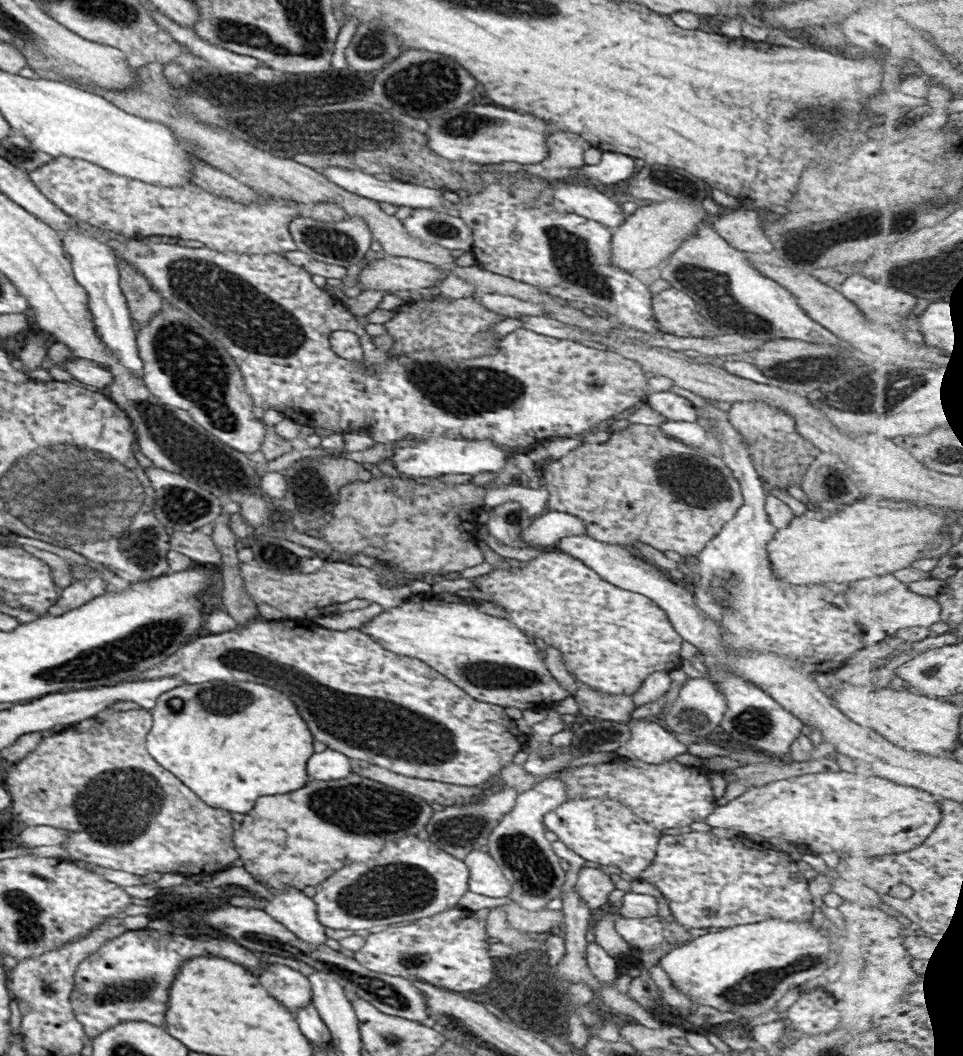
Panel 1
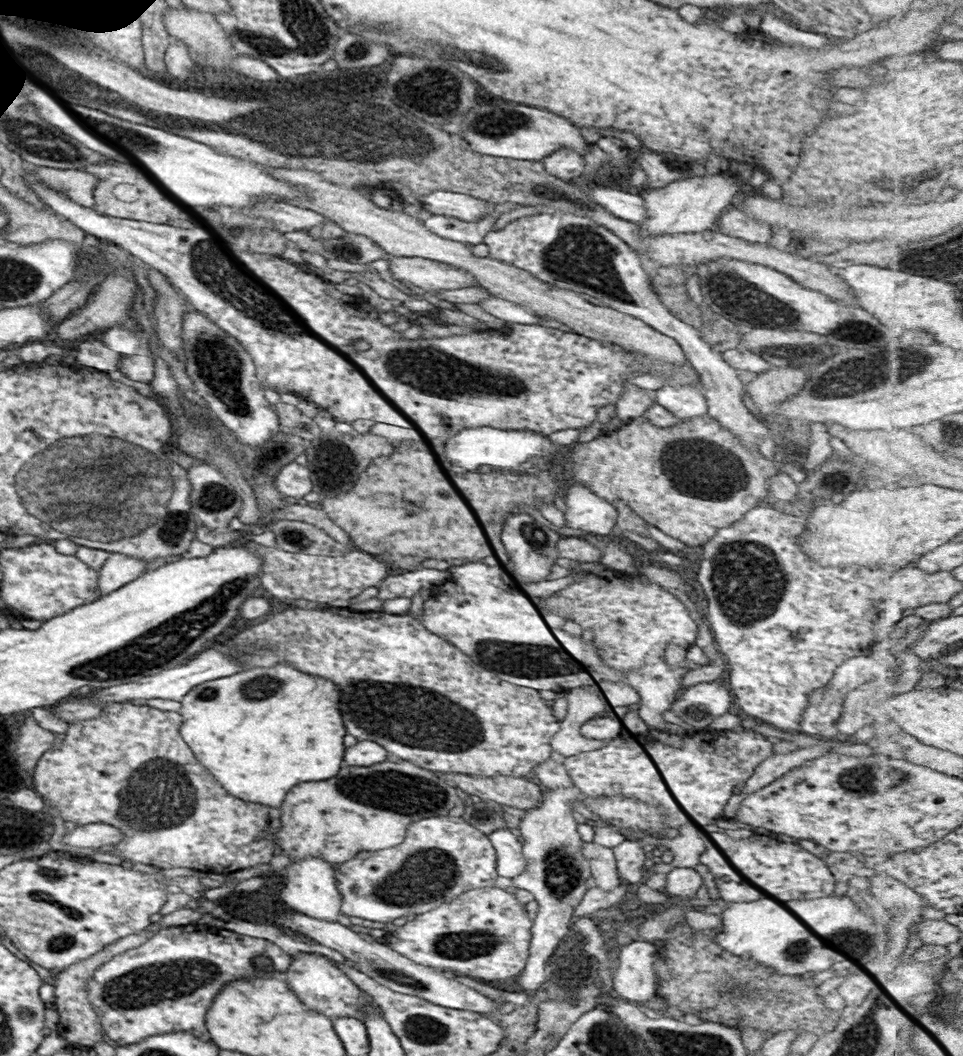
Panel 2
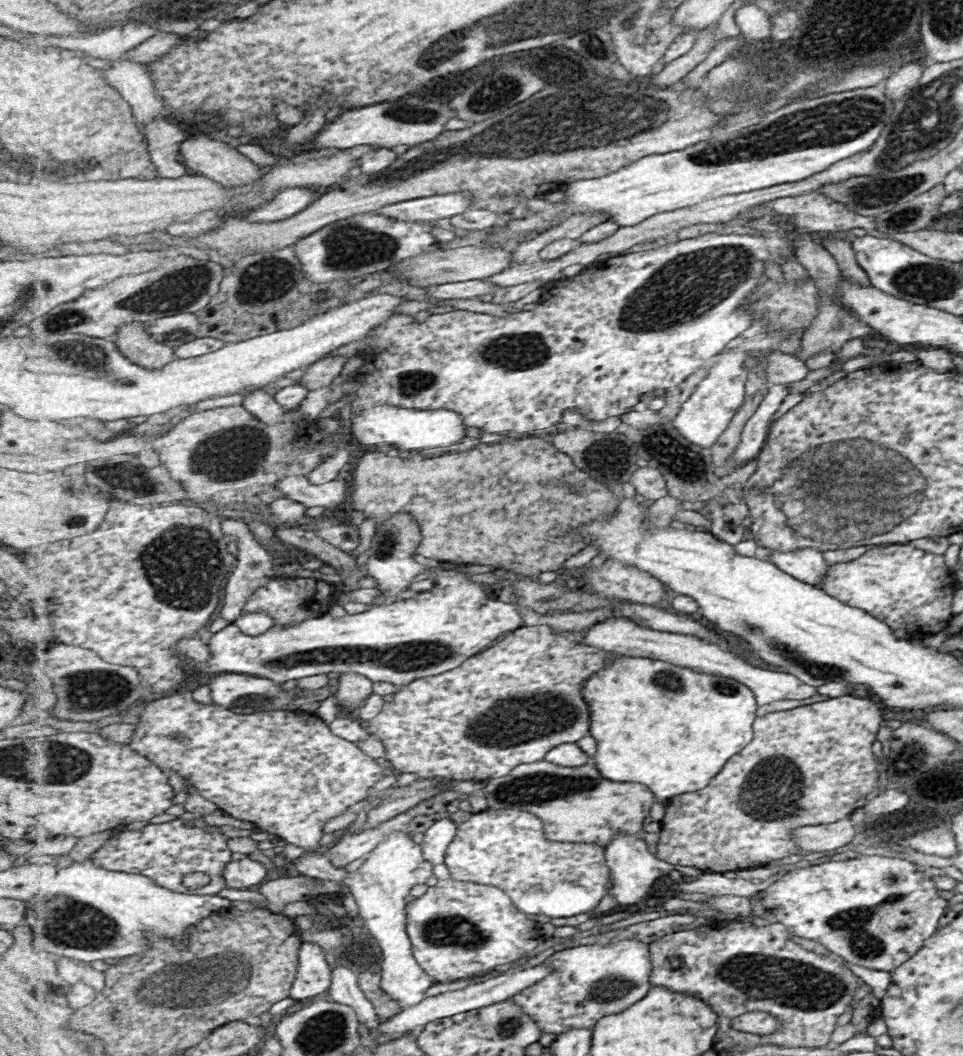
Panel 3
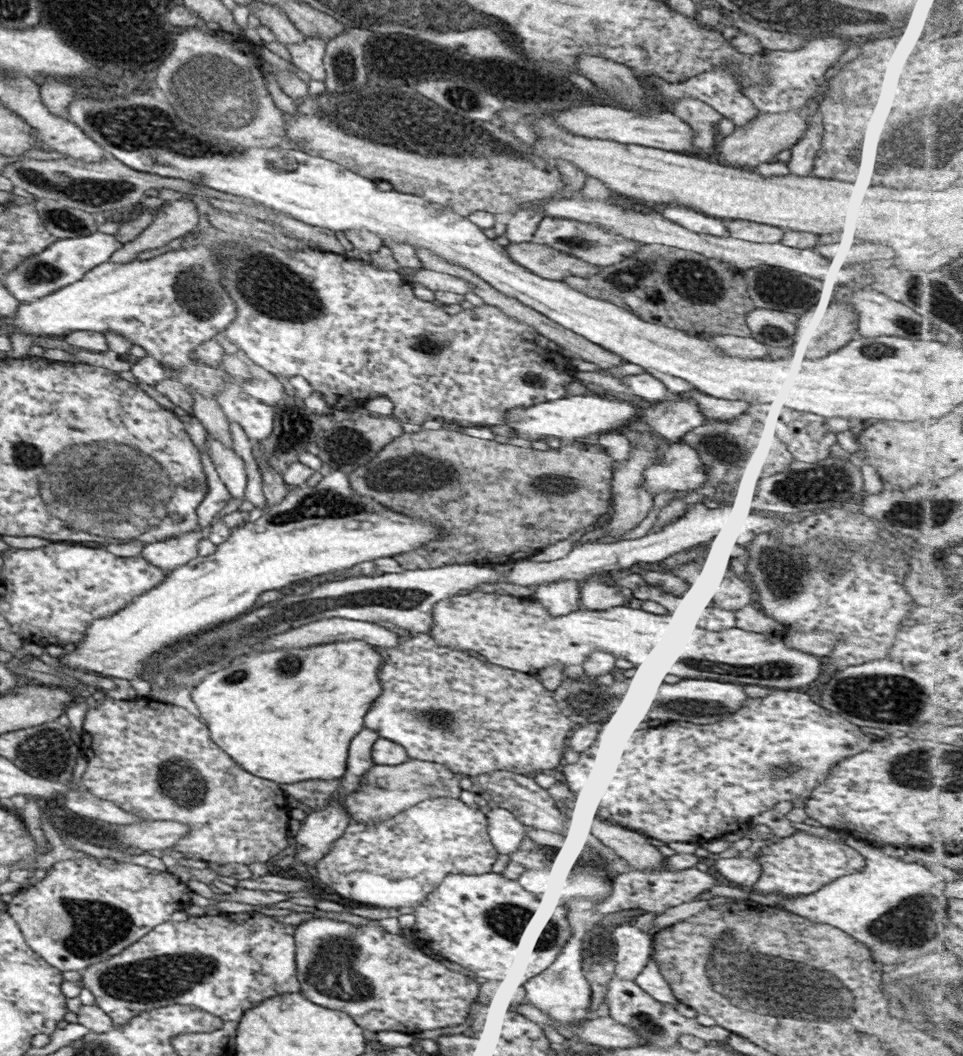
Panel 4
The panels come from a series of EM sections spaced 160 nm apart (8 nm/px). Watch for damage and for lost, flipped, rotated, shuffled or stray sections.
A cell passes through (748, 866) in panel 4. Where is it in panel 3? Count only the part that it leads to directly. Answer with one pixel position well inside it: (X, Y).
(245, 873)

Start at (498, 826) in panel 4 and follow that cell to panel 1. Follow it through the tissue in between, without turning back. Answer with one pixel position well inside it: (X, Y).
(484, 879)

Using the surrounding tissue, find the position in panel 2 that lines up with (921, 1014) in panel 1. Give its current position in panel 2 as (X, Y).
(946, 1000)

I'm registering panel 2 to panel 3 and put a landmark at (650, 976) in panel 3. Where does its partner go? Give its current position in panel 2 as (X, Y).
(280, 979)

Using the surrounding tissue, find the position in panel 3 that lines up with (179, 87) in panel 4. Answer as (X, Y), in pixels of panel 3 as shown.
(774, 91)

